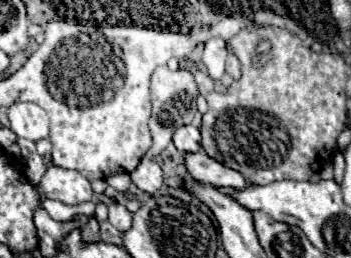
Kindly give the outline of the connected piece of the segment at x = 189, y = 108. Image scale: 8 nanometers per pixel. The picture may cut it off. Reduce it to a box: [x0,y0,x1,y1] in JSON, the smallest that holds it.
[145,66,199,158]

